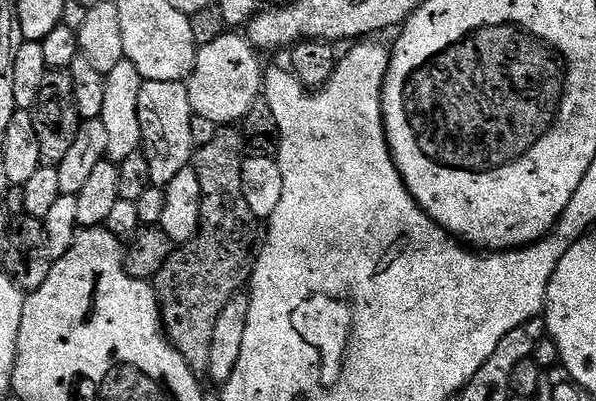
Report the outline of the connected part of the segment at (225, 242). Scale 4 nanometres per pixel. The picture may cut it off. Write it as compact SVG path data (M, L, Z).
M219 126L210 143L197 148L193 157L193 167L201 182L199 232L187 244L178 245L172 251L171 257L167 259L165 266L161 266L153 281L167 339L181 354L181 358L189 362L189 366L196 374L206 373L217 317L221 315L221 310L225 310L229 298L233 298L250 285L257 249L261 244L261 221L253 214L253 210L249 210L249 202L245 202L245 190L241 186L244 159L245 141L242 131L235 126Z

